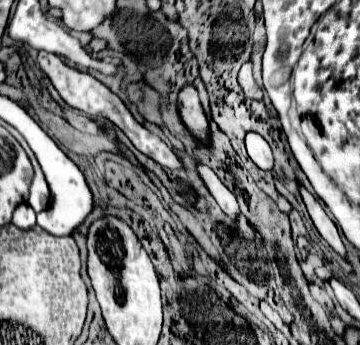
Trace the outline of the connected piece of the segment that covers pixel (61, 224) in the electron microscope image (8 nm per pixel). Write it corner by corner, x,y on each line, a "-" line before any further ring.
54,147
54,167
42,167
42,171
50,185
52,201
46,211
38,213
38,225
56,237
72,235
94,209
94,195
86,183
86,177
80,171
80,167
60,147

